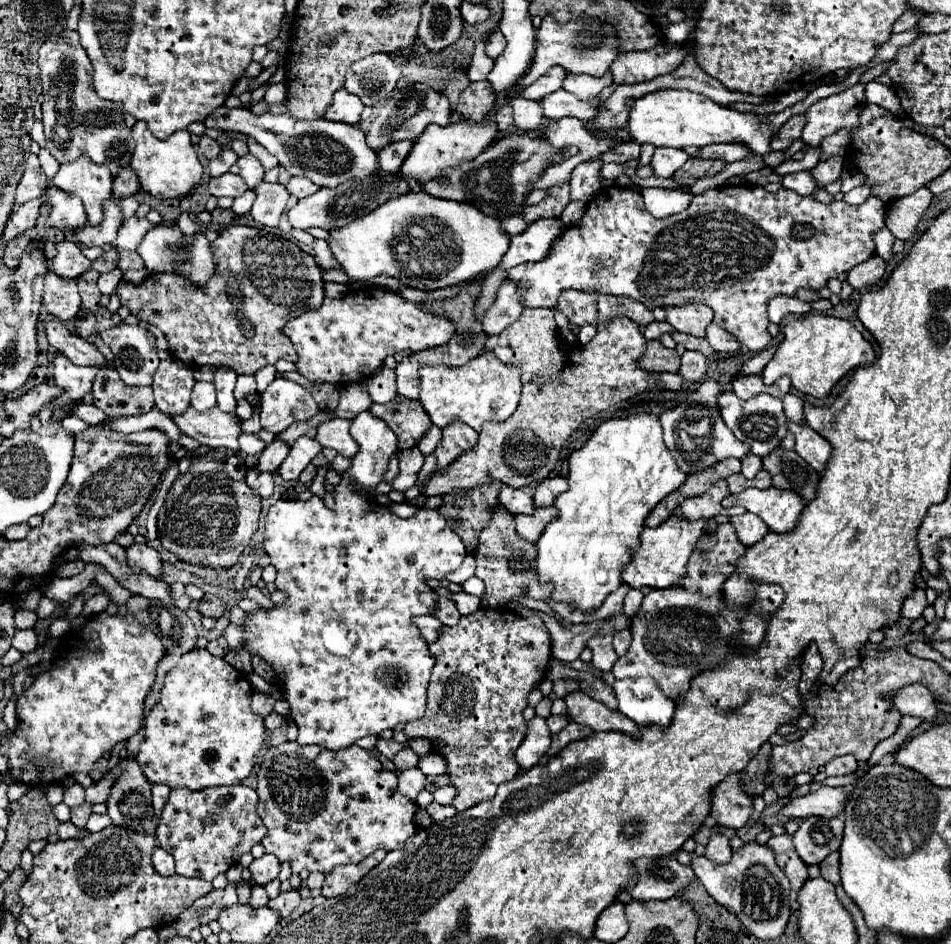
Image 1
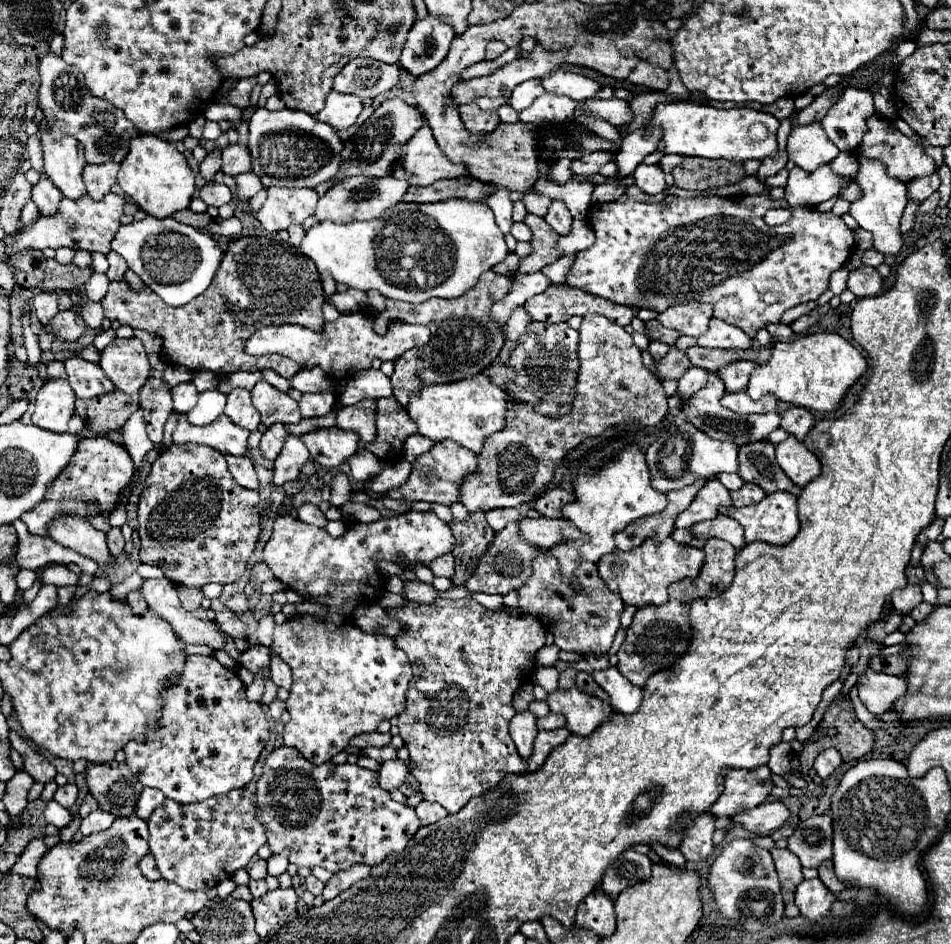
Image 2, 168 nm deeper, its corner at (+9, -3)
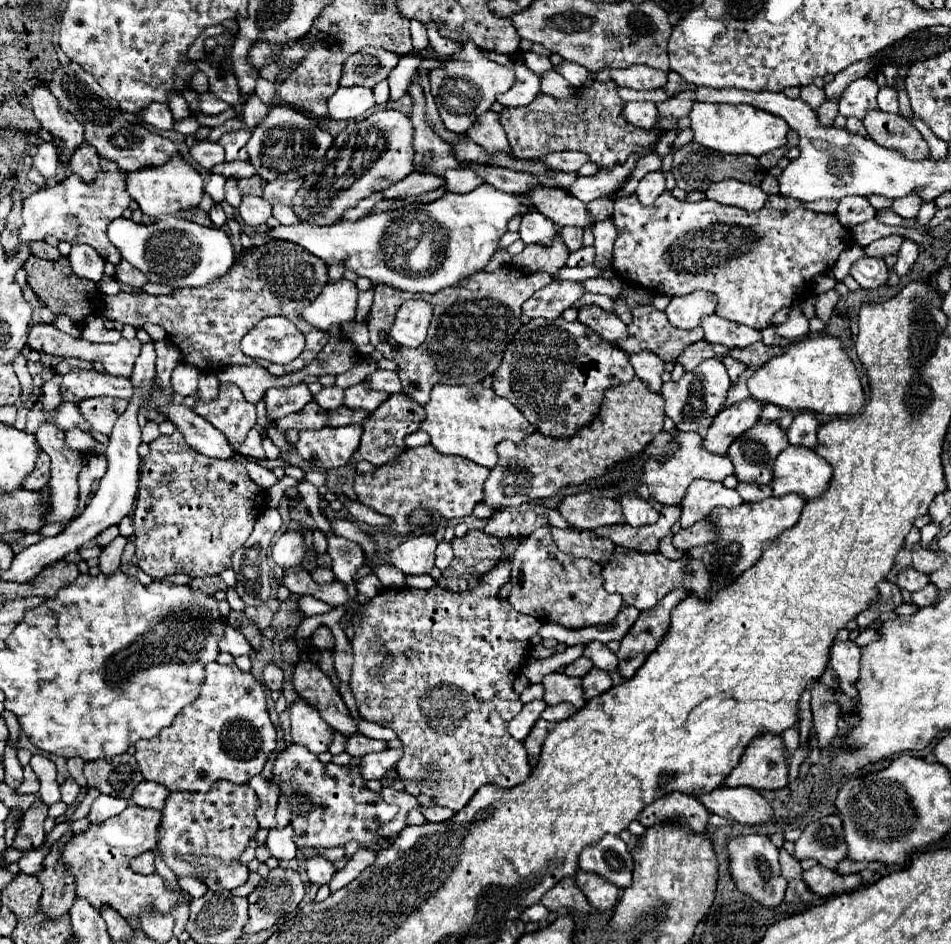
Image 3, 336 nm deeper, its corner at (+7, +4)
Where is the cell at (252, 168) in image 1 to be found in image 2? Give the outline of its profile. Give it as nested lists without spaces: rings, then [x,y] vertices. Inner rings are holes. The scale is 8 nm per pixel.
[[[228,144],[222,150],[222,170],[226,170],[228,176],[236,178],[238,174],[250,172],[252,170],[252,158],[248,148],[240,144]]]

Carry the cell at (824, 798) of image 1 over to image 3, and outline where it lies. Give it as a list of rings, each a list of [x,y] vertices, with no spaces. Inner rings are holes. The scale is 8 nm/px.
[[[718,787],[710,793],[696,795],[712,813],[734,819],[742,825],[756,825],[772,817],[770,803],[752,787]]]

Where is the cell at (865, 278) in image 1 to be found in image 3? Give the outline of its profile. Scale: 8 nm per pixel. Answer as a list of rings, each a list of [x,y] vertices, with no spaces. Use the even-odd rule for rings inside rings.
[[[862,257],[852,265],[850,275],[860,283],[860,287],[864,289],[874,289],[880,287],[888,281],[890,271],[884,263],[884,259],[878,257]]]

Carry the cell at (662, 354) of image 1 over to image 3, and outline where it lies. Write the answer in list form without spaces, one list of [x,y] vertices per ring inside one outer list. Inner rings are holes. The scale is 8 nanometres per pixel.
[[[700,341],[700,343],[690,345],[690,347],[682,353],[682,355],[678,357],[678,363],[682,363],[682,367],[684,367],[686,371],[692,371],[696,365],[700,365],[702,361],[712,359],[712,357],[716,357],[716,353],[712,351],[710,343],[708,343],[708,341]]]

